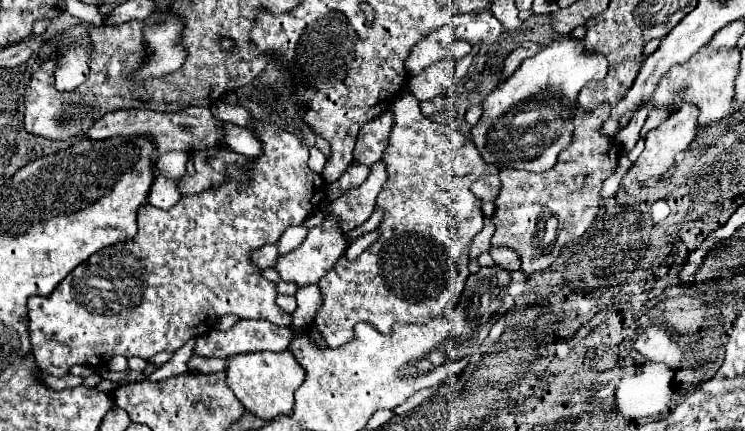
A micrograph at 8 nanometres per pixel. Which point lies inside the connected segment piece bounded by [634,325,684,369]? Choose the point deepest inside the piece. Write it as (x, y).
(653, 343)

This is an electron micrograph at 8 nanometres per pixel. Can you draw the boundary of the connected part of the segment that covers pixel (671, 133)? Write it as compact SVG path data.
M684 103L678 111L674 111L674 113L668 117L666 123L662 123L662 125L656 127L656 129L652 129L652 131L648 133L648 137L646 137L646 149L642 151L642 155L638 157L638 161L634 163L634 167L624 175L622 187L628 191L634 181L646 183L646 181L652 179L652 177L654 177L654 179L660 179L660 177L674 165L676 153L686 151L688 145L692 143L692 139L694 139L694 135L696 135L696 117L698 117L698 109L696 109L694 105Z

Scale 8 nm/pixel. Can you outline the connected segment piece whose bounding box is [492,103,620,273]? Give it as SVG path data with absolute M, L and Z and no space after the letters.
M600 105L594 111L582 111L574 117L574 141L560 153L558 163L544 173L500 169L502 191L494 201L496 213L492 217L496 233L494 247L510 247L522 259L524 273L548 269L562 253L562 249L578 239L594 221L598 213L598 193L606 177L616 171L620 149L616 142L600 133L604 121L610 117L610 105Z

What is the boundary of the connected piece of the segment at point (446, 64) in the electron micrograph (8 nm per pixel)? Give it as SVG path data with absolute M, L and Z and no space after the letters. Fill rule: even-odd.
M452 57L438 59L434 67L426 67L426 71L410 79L410 91L418 101L434 99L452 85L454 73L456 73L456 59Z

